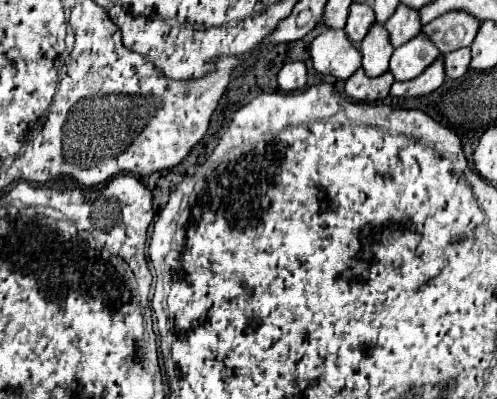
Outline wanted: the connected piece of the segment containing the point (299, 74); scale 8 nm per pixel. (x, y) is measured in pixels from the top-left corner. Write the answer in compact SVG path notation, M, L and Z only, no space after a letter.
M288 62L278 72L278 86L284 92L292 92L292 90L304 88L306 80L308 80L308 70L306 70L304 62Z

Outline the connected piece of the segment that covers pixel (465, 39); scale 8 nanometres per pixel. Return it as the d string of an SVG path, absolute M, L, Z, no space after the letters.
M448 12L430 24L422 26L422 34L426 34L432 44L442 52L454 52L458 48L470 46L476 38L480 22L466 12Z

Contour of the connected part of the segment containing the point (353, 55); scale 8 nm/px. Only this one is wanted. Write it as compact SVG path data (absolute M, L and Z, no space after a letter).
M326 30L310 44L312 66L318 74L332 74L338 80L348 80L360 68L360 52L348 42L342 30Z

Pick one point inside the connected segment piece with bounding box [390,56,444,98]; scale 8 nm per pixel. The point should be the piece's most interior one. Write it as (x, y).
(428, 81)

